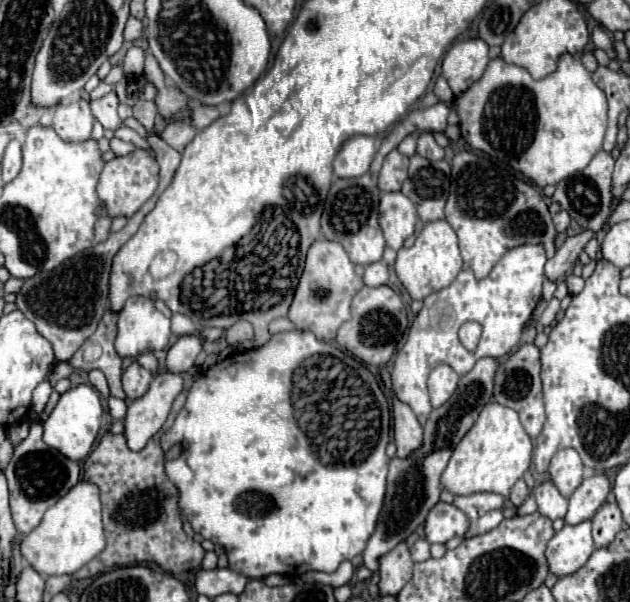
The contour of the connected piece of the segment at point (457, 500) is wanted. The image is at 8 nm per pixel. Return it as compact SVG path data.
M472 493L472 495L458 495L454 497L454 505L462 509L470 521L476 521L484 513L492 509L502 509L504 497L496 493Z

